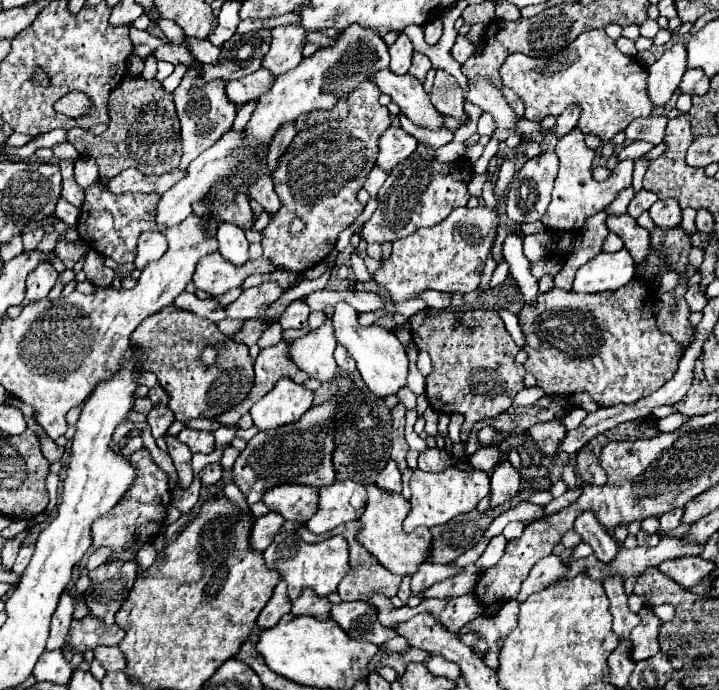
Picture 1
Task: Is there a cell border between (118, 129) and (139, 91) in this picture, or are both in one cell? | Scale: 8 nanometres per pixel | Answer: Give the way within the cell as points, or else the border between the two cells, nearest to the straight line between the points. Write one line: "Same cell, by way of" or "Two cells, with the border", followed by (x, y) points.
Same cell, by way of (124, 126), (129, 107)

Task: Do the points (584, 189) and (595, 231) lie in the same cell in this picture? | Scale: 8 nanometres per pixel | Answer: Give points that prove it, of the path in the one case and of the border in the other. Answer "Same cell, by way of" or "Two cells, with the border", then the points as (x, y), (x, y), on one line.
Two cells, with the border (575, 234), (583, 228), (587, 218), (607, 207)

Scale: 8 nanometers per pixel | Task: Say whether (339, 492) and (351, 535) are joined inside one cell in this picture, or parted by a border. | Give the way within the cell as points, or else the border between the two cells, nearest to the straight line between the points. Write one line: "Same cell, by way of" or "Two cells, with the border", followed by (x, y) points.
Two cells, with the border (305, 525), (311, 532), (321, 535), (347, 522), (359, 521)

